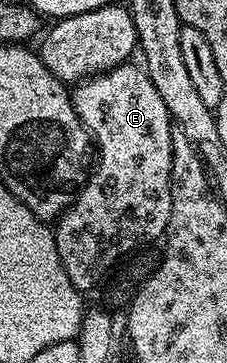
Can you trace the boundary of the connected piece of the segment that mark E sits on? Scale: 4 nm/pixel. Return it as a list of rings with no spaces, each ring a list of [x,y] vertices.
[[[128,61],[120,67],[102,71],[100,75],[93,75],[74,84],[71,91],[71,100],[87,132],[91,134],[98,159],[88,174],[87,182],[75,196],[75,202],[59,216],[53,230],[61,265],[65,265],[69,281],[81,293],[87,293],[90,287],[97,286],[99,282],[102,284],[108,272],[124,257],[154,244],[154,239],[162,240],[171,216],[173,117],[169,109],[165,109],[165,101],[161,101],[161,93],[157,93],[157,85],[149,81],[146,70],[139,65],[134,67],[133,64]]]

